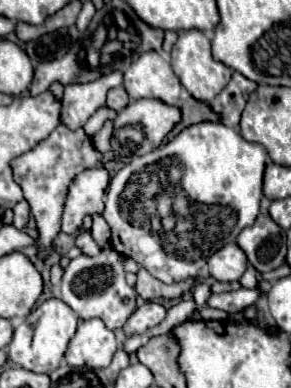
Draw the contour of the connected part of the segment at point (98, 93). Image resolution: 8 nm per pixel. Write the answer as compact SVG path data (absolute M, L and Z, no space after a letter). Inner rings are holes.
M113 70L87 84L67 84L63 94L61 122L67 126L83 126L87 118L105 104L105 94L123 83L123 72Z

